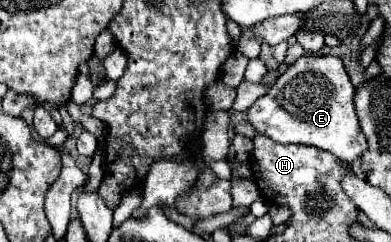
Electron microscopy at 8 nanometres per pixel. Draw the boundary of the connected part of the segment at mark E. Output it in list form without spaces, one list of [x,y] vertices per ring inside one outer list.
[[[306,52],[278,78],[278,82],[248,108],[248,122],[280,144],[308,144],[328,150],[344,162],[354,162],[366,152],[366,138],[354,110],[354,86],[336,56]]]

